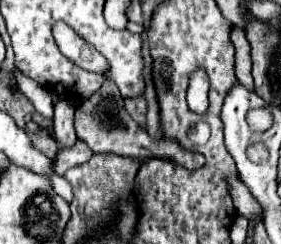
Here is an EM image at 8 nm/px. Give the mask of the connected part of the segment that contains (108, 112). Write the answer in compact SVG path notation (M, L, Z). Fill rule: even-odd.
M105 82L93 96L85 98L77 108L75 108L75 132L81 142L85 142L93 154L123 154L123 156L139 156L139 158L151 158L151 156L161 156L161 158L171 158L173 162L187 166L187 168L199 168L205 164L205 158L197 152L187 152L183 150L175 140L155 140L151 138L145 130L137 130L137 122L127 114L125 110L125 100L121 98L117 86L113 82Z

